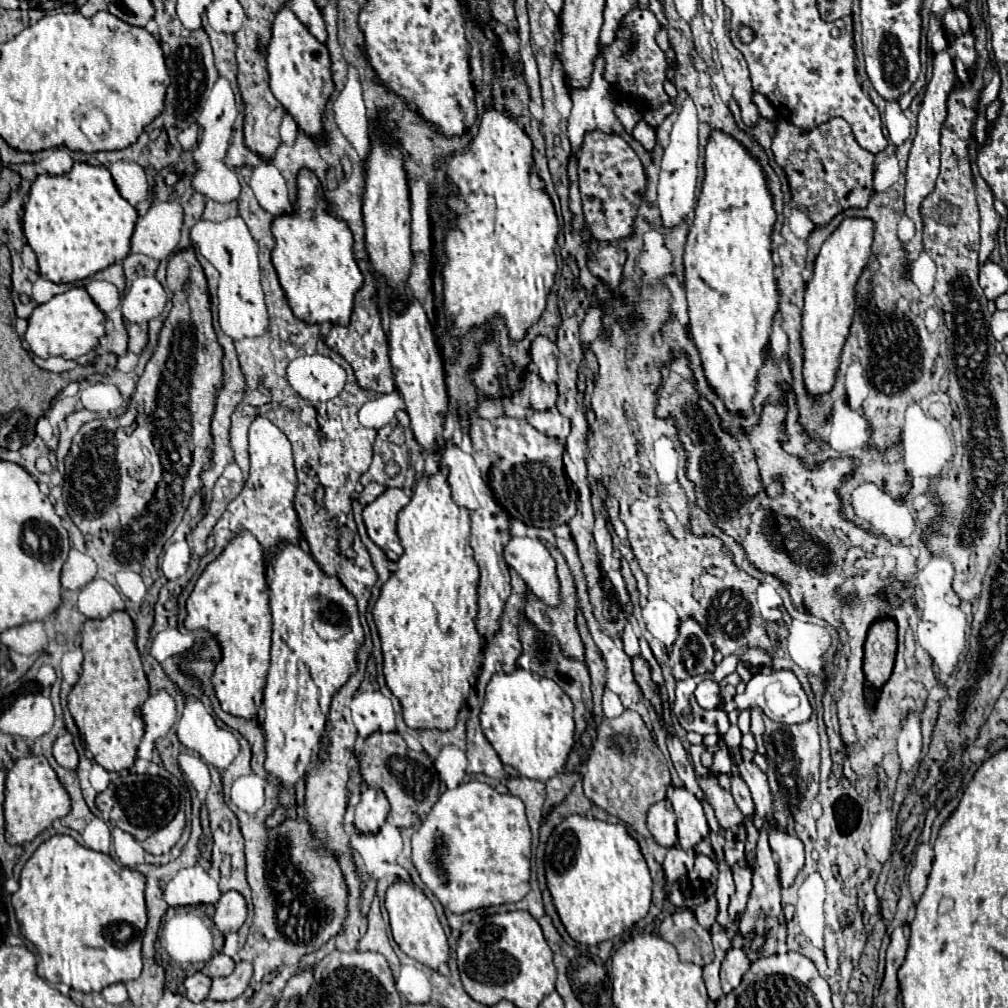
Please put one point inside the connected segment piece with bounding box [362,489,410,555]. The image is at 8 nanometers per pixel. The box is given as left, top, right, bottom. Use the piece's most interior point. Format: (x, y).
(380, 516)

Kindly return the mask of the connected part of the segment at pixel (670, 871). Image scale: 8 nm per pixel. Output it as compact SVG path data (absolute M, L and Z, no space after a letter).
M670 847L668 849L666 859L662 863L668 883L674 883L674 881L678 881L681 877L688 874L686 861L693 861L694 869L695 855L692 855L691 852L682 851L678 847Z

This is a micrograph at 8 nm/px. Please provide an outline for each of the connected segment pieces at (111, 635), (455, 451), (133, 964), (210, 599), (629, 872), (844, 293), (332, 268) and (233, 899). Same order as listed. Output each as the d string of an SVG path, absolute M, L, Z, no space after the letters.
M116 611L106 619L86 619L82 627L82 675L68 695L68 709L84 737L86 749L106 771L130 769L144 735L140 707L148 699L142 659L136 649L136 625L126 611Z
M448 445L442 453L440 465L448 467L448 483L452 487L452 497L460 507L466 507L472 511L472 531L470 531L470 545L474 549L474 559L480 567L480 583L478 583L478 615L476 615L476 629L478 633L488 639L498 633L500 629L500 615L504 611L504 605L510 597L512 585L510 585L510 573L508 565L504 561L504 545L510 541L508 531L508 519L502 513L502 509L496 505L492 495L488 493L488 487L482 479L482 473L478 471L472 455L460 451L456 445Z
M54 835L50 837L48 841L44 841L36 851L34 855L26 861L24 869L22 869L22 875L20 875L20 889L12 895L12 907L16 911L16 919L20 923L20 931L26 939L30 939L38 953L40 953L40 959L38 959L38 975L42 979L46 979L50 986L56 983L61 984L62 988L58 988L64 995L69 995L69 991L82 991L82 993L92 993L92 991L102 991L104 987L108 985L114 985L114 983L126 983L126 981L132 981L136 977L140 977L140 971L142 971L142 937L144 937L144 929L147 925L147 909L146 903L144 903L144 875L136 869L130 869L130 867L124 867L124 865L118 865L110 855L104 855L104 853L98 853L98 851L92 851L80 843L76 843L70 835Z
M242 531L228 543L224 553L206 567L186 603L186 629L208 629L220 639L222 659L212 675L212 685L222 709L246 719L258 715L254 695L266 683L270 655L270 609L264 571L260 543L248 531Z
M566 817L546 843L546 881L568 935L580 945L598 945L646 917L652 877L638 841L622 823Z
M848 217L824 241L806 287L802 315L802 345L804 345L804 383L812 395L828 393L834 387L834 375L842 345L854 315L854 287L868 263L874 223L866 217Z
M300 171L294 213L276 217L272 233L276 239L272 263L292 313L310 325L322 325L326 321L348 325L354 311L354 297L364 285L364 275L354 261L352 233L344 221L328 213L322 185L312 171Z
M226 891L216 903L214 923L226 935L230 931L238 931L248 917L248 907L244 897L238 891Z

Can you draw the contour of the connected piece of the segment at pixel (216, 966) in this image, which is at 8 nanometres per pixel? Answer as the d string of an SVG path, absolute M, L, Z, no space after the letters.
M216 953L206 965L204 965L204 969L202 969L202 973L204 975L208 975L208 977L224 977L224 975L230 975L232 971L234 971L234 961L228 957L228 955L224 955L224 953Z

